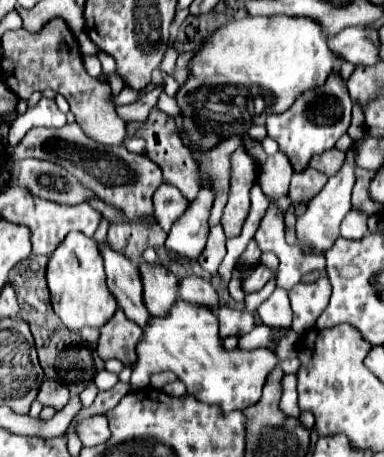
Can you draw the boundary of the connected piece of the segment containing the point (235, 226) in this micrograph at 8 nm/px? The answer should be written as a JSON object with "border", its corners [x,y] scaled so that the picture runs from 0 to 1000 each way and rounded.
{"border":[[[620,322],[599,339],[599,416],[576,490],[594,519],[620,519],[651,457],[651,414],[672,392],[672,357]]]}

